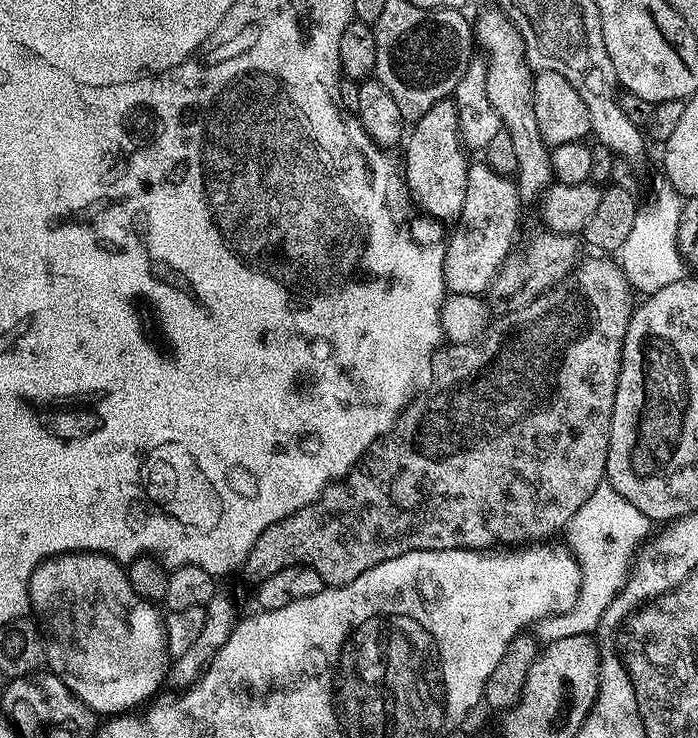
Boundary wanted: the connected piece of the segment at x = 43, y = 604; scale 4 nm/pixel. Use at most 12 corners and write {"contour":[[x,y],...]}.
{"contour":[[62,552],[28,580],[46,664],[101,717],[165,683],[161,609],[121,561]]}

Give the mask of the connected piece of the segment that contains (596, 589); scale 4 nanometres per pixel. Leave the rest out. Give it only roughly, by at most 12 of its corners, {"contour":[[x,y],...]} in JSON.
{"contour":[[607,482],[566,529],[580,592],[539,621],[551,641],[595,633],[650,522]]}

